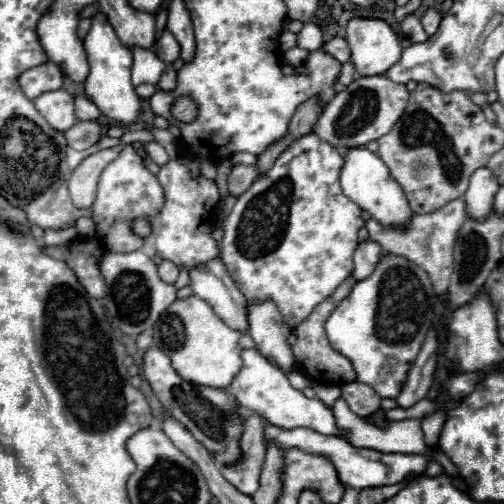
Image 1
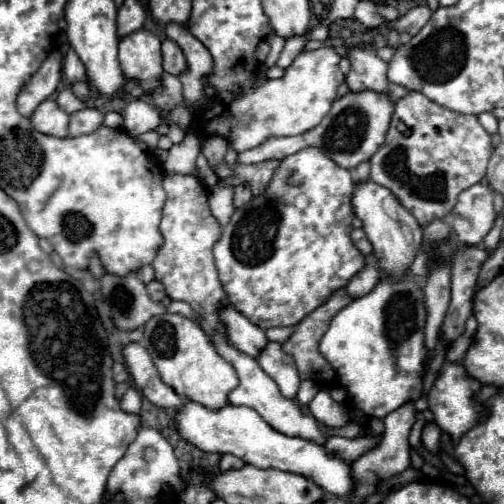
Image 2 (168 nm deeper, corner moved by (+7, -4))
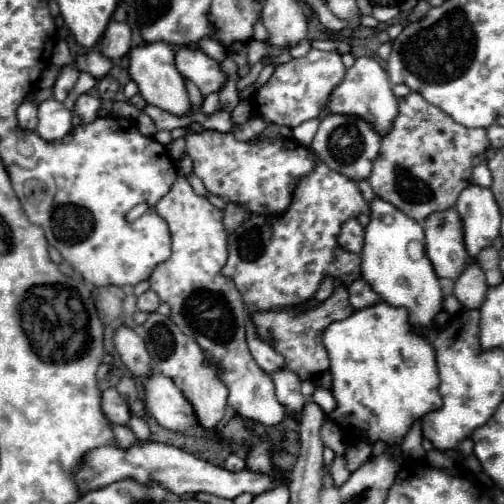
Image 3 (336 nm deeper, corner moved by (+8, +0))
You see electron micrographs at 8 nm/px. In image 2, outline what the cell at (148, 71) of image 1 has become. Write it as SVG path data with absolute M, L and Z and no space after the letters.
M163 75L163 89L153 93L153 105L163 109L165 113L173 111L177 105L181 105L183 99L183 89L181 89L181 81L175 75Z

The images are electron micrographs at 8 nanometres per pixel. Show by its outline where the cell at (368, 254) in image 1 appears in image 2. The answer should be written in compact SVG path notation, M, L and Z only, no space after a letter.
M365 267L361 273L357 273L357 275L349 281L347 293L349 293L353 299L363 297L363 295L367 295L367 293L379 283L379 277L381 277L379 269L375 269L375 267Z

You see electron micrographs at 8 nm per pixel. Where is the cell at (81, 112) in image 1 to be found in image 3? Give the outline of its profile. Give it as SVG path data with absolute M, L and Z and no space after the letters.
M66 65L66 67L62 69L62 73L58 75L58 79L56 79L54 87L52 87L52 93L54 93L54 97L56 97L58 101L64 101L66 95L70 93L70 89L76 85L78 73L80 73L80 71L78 71L74 65Z

